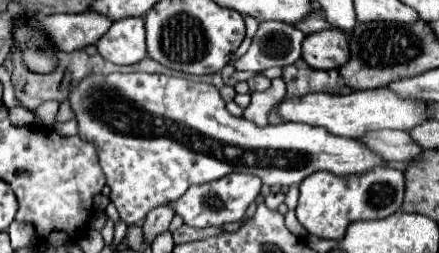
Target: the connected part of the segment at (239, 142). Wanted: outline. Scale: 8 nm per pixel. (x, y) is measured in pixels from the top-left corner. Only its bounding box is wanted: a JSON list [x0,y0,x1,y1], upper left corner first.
[70,73,386,225]

